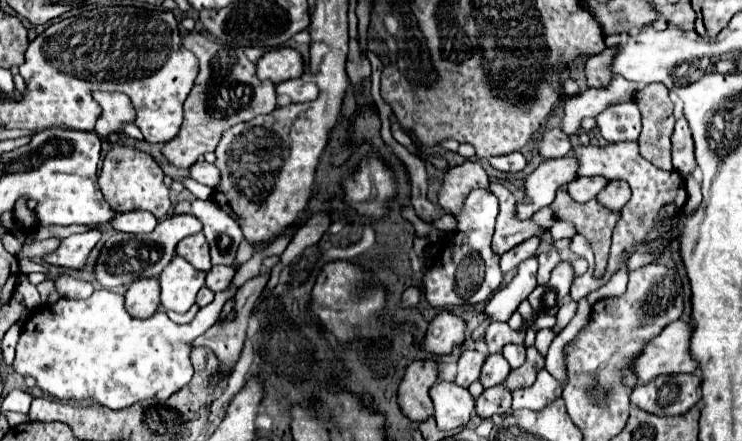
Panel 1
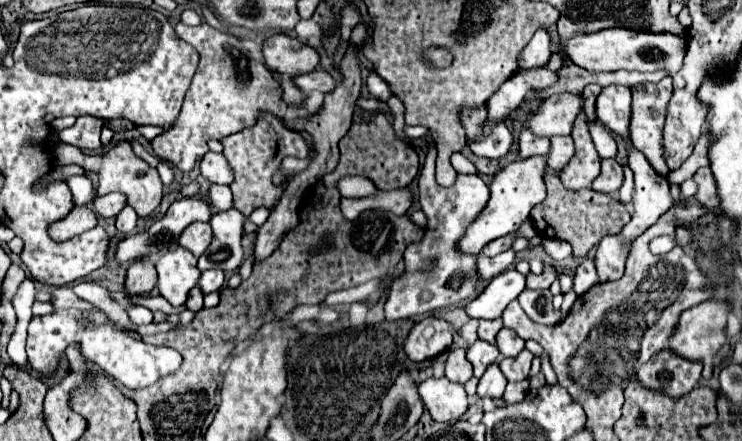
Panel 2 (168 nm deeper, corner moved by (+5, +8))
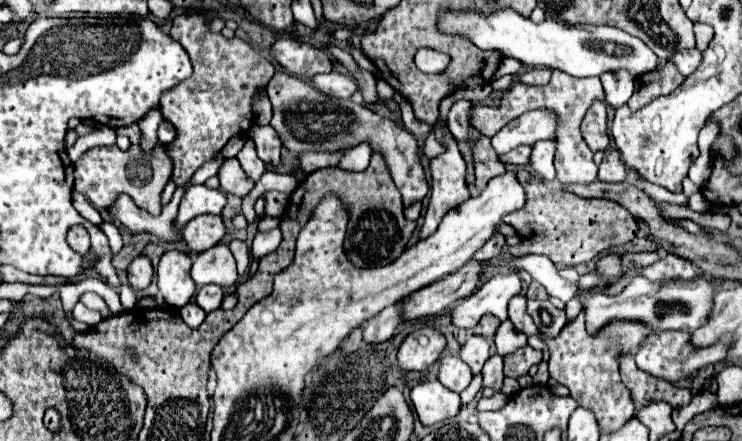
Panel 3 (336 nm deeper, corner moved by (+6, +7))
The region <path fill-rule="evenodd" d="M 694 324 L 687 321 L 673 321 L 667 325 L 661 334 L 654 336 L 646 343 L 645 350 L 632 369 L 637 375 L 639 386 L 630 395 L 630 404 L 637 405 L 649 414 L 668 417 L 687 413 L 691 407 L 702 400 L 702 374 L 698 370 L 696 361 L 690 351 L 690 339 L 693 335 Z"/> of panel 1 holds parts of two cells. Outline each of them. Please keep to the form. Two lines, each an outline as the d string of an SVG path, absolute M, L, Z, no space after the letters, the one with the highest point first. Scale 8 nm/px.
M673 321L660 335L649 340L632 365L639 384L648 383L659 375L699 373L698 361L690 351L693 330L692 322Z
M700 373L659 375L648 383L639 384L630 395L630 404L653 415L684 415L702 400L701 385Z

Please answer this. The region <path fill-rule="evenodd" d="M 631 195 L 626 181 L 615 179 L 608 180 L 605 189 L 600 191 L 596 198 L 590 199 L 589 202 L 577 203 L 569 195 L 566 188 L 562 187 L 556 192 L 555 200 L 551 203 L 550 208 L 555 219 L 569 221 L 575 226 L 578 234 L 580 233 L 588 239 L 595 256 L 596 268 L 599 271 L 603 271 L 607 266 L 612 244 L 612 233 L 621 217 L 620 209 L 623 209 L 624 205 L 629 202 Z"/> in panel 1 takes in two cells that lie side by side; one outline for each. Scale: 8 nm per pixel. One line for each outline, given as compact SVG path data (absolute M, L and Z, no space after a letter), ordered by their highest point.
M615 179L608 180L607 186L600 191L600 194L597 194L596 199L600 201L601 206L609 208L610 211L620 211L629 202L631 195L626 181Z
M565 187L556 192L550 208L555 219L569 221L578 234L588 239L595 256L596 268L603 271L609 260L612 233L620 220L620 211L610 211L601 206L596 198L577 203Z

